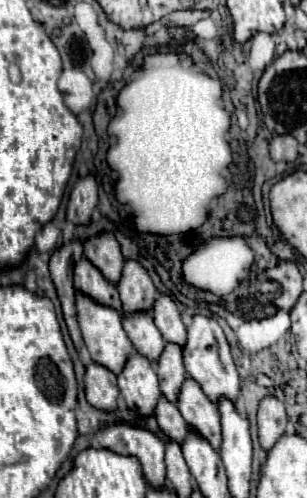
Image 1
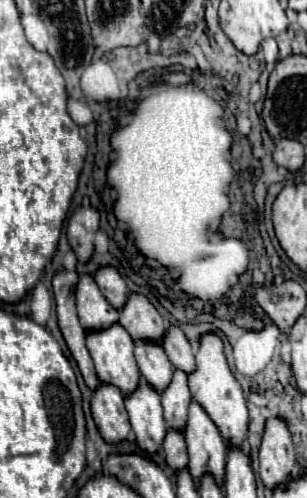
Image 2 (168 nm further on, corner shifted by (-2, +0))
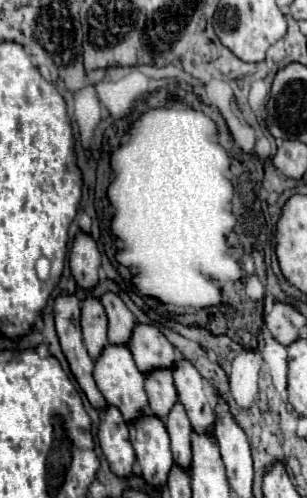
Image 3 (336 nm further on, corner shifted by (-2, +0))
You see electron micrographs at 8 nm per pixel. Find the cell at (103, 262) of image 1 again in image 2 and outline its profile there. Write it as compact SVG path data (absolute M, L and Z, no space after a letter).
M100 266L94 272L96 284L100 286L102 294L108 298L108 302L112 302L112 306L116 306L116 310L120 310L120 306L124 306L128 292L126 292L126 282L122 280L120 272L114 266Z

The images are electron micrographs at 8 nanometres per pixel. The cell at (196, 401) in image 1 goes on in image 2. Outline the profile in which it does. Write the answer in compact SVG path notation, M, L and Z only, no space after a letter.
M190 402L188 422L182 430L188 446L192 478L200 482L200 474L204 470L212 470L216 478L224 478L224 466L226 466L226 446L224 438L218 430L218 426L212 422L212 418L206 414L206 410L198 402Z

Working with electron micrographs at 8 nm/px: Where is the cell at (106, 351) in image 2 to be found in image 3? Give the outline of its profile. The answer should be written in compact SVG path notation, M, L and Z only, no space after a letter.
M106 346L102 356L94 364L94 380L104 394L110 406L116 406L128 424L136 422L142 414L146 414L148 400L144 392L144 376L136 370L132 362L132 352L126 346Z

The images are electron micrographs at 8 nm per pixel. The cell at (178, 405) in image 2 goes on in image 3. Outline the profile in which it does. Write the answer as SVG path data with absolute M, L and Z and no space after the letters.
M176 402L172 412L166 416L166 428L172 440L172 454L174 454L174 464L182 468L184 472L190 472L190 462L192 462L192 448L190 448L190 436L192 436L192 426L188 422L188 416L184 414L184 406Z

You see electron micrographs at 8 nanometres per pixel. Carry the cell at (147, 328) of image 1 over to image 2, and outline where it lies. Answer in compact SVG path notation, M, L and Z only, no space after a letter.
M136 340L134 356L136 356L142 376L152 386L156 386L156 390L162 390L164 386L168 386L168 382L172 380L174 366L170 364L162 344L158 344L154 340Z

